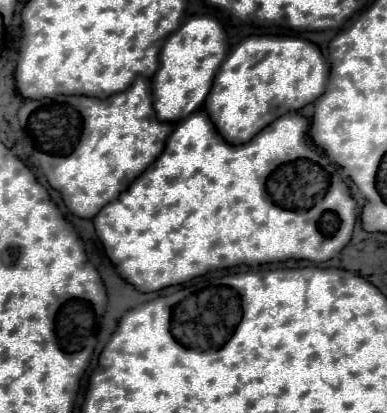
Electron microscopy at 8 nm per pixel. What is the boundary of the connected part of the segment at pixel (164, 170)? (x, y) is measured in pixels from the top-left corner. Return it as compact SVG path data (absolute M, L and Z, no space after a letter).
M197 110L191 116L187 116L183 122L179 122L179 126L173 130L173 134L167 138L165 150L163 154L129 186L129 190L125 190L115 202L107 204L95 218L95 232L97 238L101 240L107 258L115 264L119 276L133 284L139 292L155 292L167 286L177 286L177 284L185 284L191 278L203 276L211 270L225 270L225 268L235 268L235 266L261 266L261 264L273 264L273 262L285 262L285 260L311 260L311 262L327 262L331 258L335 258L345 244L351 240L355 222L357 222L357 204L351 198L351 194L347 192L347 188L341 182L341 168L339 168L339 182L335 178L335 166L327 162L327 158L319 152L315 152L313 148L309 148L307 144L307 120L301 118L299 114L285 114L279 120L271 122L267 128L263 128L263 132L259 132L249 144L241 144L241 146L229 146L213 128L209 116L205 114L205 110Z

